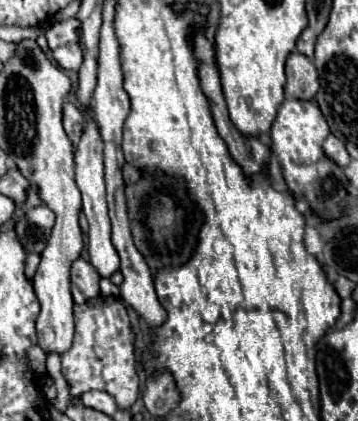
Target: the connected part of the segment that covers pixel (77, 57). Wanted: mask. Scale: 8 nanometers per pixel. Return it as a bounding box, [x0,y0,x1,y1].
[54,43,84,71]

